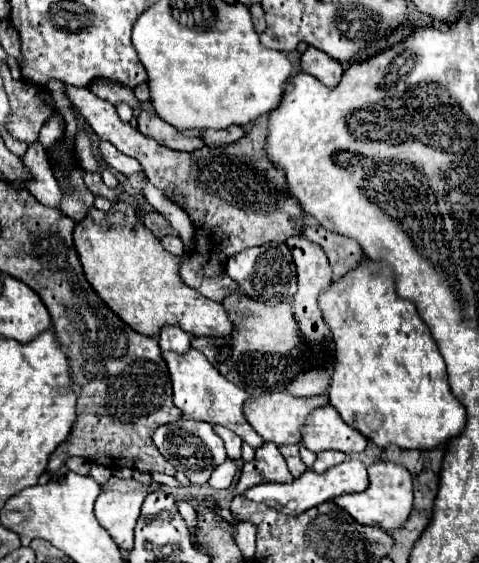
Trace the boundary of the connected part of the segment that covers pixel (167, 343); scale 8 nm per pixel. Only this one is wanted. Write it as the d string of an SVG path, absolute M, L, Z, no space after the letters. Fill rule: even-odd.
M163 326L159 334L159 346L163 350L175 350L175 352L187 352L191 348L189 334L183 332L179 326Z

